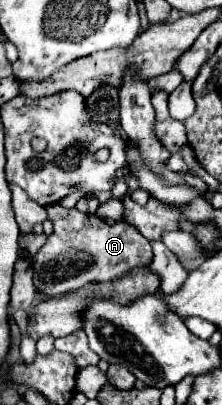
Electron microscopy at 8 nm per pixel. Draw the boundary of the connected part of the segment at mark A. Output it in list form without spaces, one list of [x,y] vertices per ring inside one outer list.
[[[57,203],[47,207],[47,213],[53,221],[53,233],[35,255],[31,267],[35,291],[43,291],[53,299],[87,283],[119,279],[139,265],[149,265],[153,259],[149,241],[129,223],[109,225],[99,215],[81,213],[79,209],[65,209]]]

